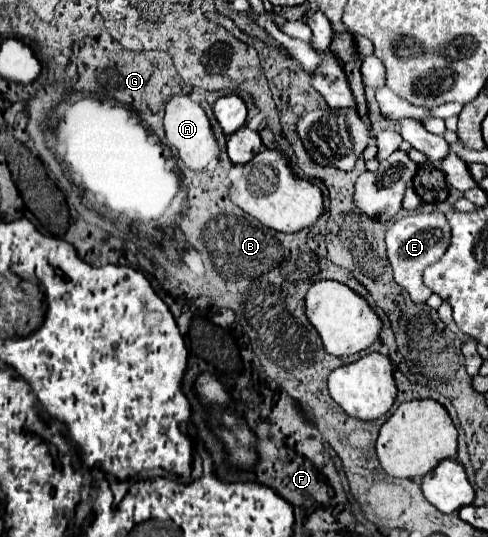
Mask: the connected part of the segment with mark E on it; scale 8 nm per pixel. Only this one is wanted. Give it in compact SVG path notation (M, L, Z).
M430 212L430 214L408 214L400 220L396 220L390 230L386 232L388 240L388 260L394 270L394 280L408 292L410 300L414 304L424 304L430 298L430 290L422 282L422 272L426 266L438 262L448 244L450 244L450 226L442 212Z

